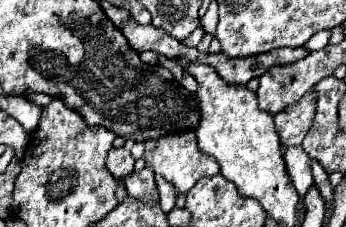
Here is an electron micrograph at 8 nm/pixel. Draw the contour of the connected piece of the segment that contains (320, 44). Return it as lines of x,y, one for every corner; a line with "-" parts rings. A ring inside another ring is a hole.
319,31
319,33
315,33
303,47
305,47
307,51
315,51
315,49
323,49
327,43
329,43
329,31

